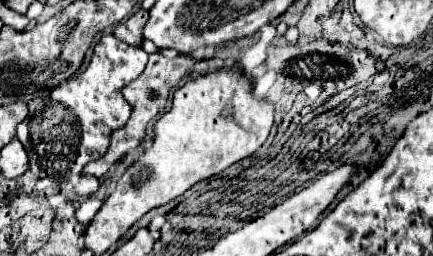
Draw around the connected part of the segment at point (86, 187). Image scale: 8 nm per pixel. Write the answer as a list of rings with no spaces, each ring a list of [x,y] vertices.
[[[81,176],[79,182],[77,182],[77,186],[75,186],[75,190],[77,190],[79,196],[89,196],[89,194],[93,194],[97,188],[99,188],[99,180],[93,178],[93,176]]]

